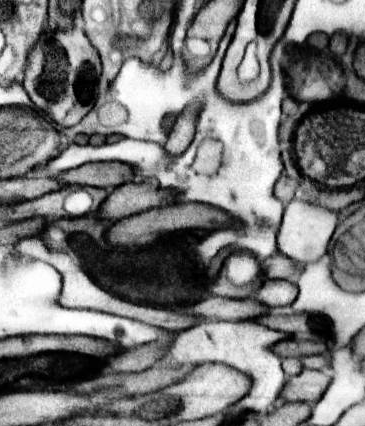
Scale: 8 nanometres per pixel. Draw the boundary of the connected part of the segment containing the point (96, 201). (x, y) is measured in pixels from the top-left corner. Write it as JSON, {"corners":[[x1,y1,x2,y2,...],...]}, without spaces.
{"corners":[[86,186,84,190,86,190,86,192,92,196,92,208,90,208,90,212,92,212,92,214,96,214,96,212,100,210,102,202,106,200,108,190,102,190,102,188,90,188,90,186]]}

